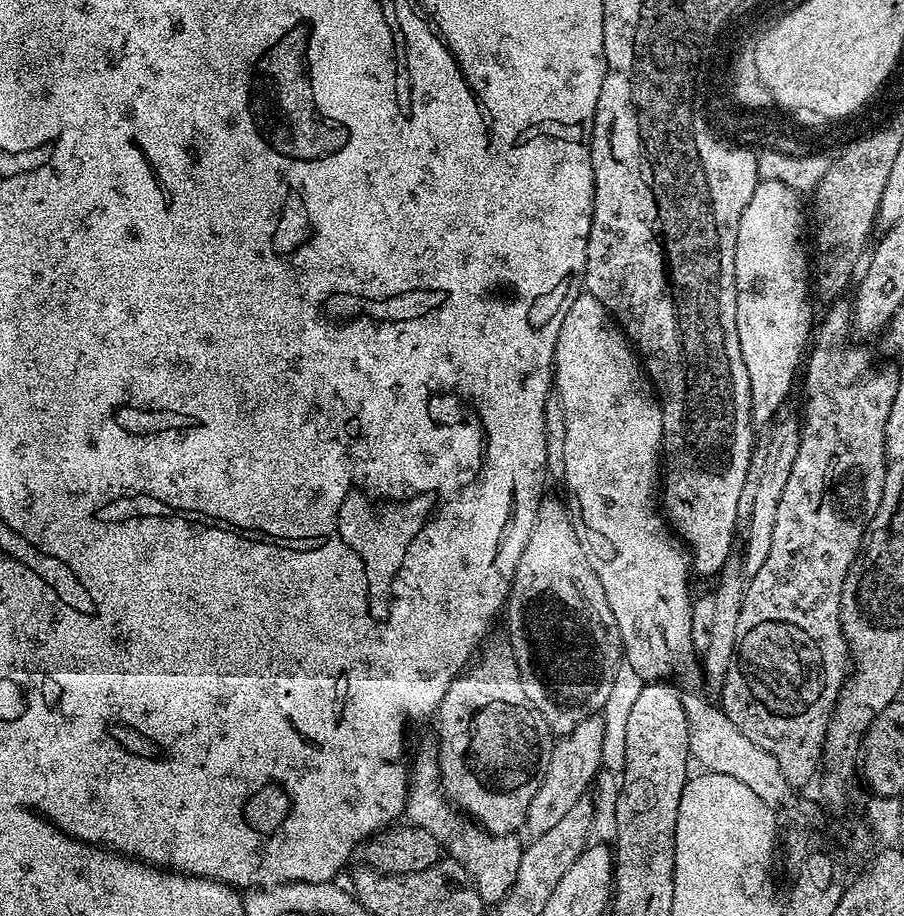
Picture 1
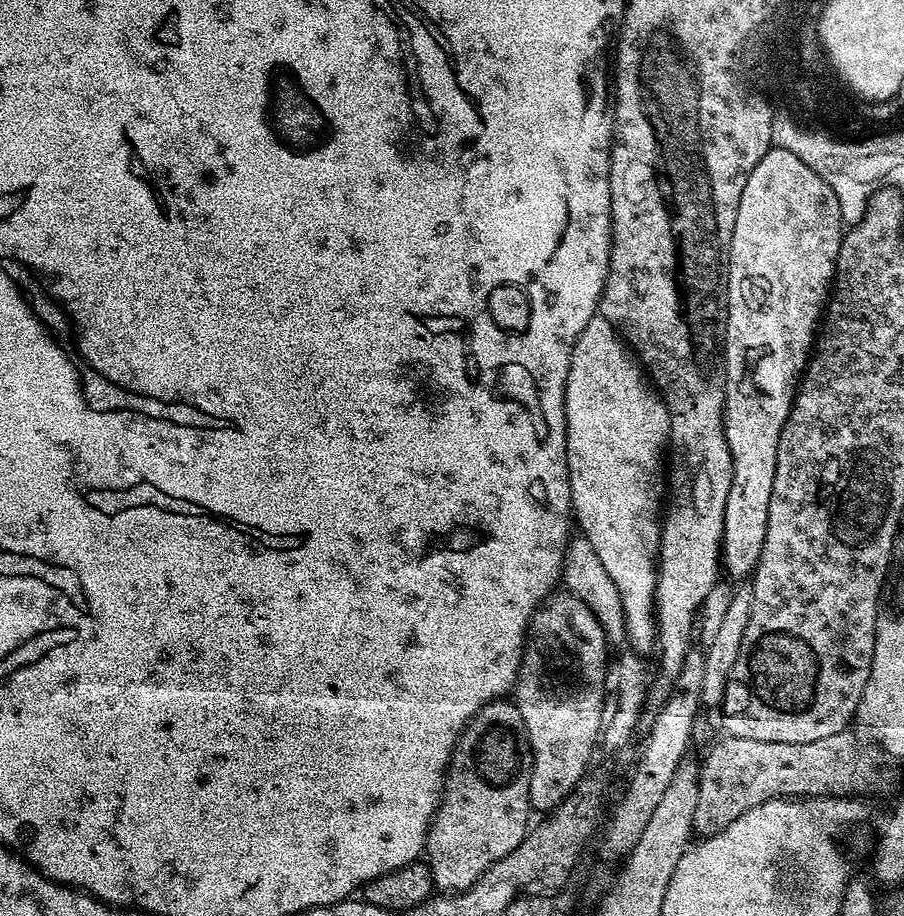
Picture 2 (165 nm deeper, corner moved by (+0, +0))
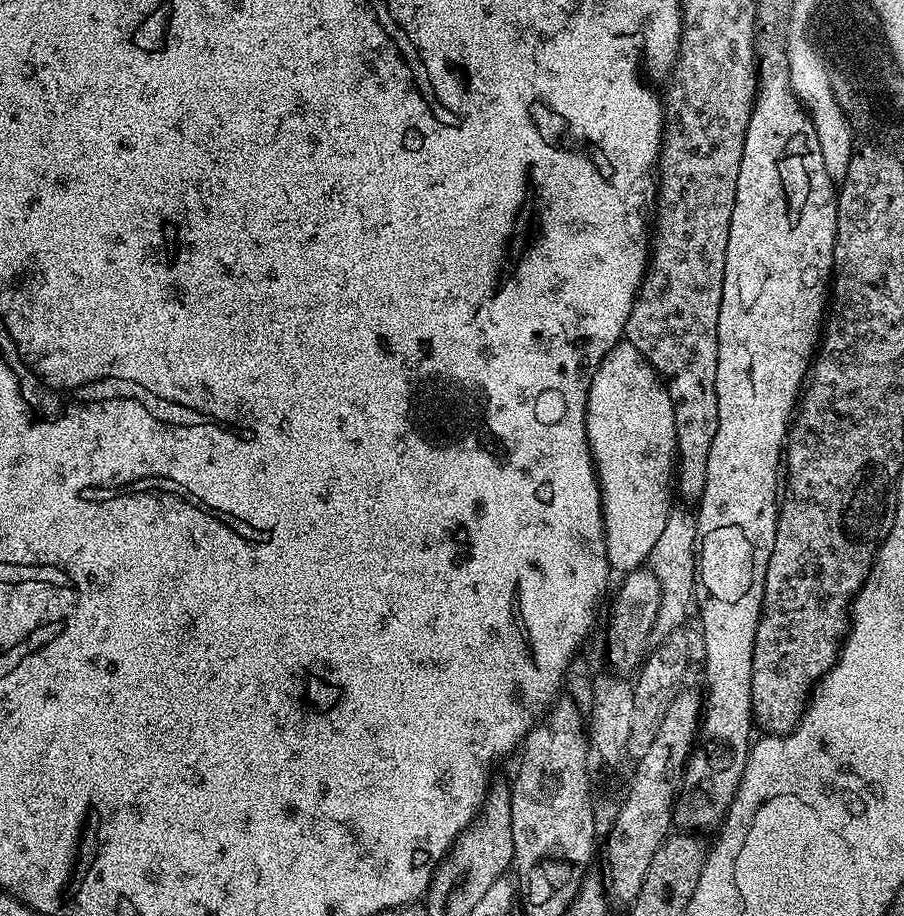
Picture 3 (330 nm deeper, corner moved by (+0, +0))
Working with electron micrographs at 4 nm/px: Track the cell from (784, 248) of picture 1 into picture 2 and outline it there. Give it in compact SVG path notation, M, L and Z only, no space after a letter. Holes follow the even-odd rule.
M771 147L768 153L756 163L754 170L750 170L750 178L746 178L746 190L742 190L738 202L738 218L734 218L734 234L728 247L728 259L726 261L726 299L728 301L728 317L724 320L724 334L722 337L722 355L724 357L724 433L728 449L732 455L732 481L730 490L726 494L726 510L724 511L724 533L720 539L720 551L722 553L722 568L736 579L736 582L751 577L756 570L756 564L762 554L762 542L766 538L766 518L770 514L770 490L774 490L774 470L778 462L778 438L786 426L786 418L792 409L793 399L798 391L798 381L810 359L810 353L814 347L814 337L818 331L818 325L822 319L822 313L827 305L832 287L832 281L836 274L836 259L840 249L842 235L842 217L840 215L840 203L822 178L802 162L790 150Z

